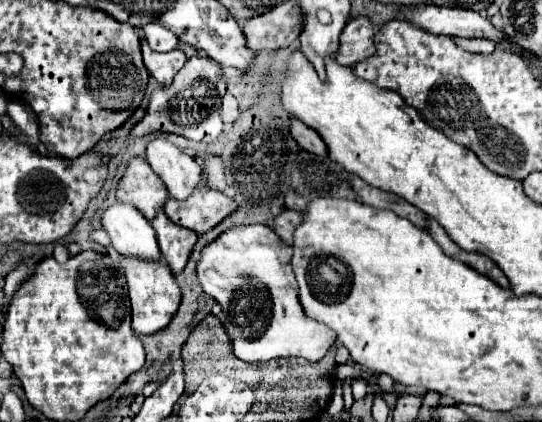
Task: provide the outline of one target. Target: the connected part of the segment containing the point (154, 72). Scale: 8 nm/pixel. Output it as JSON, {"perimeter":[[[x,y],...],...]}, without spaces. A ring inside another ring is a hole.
{"perimeter":[[[142,37],[142,57],[144,57],[144,65],[148,69],[148,73],[160,83],[160,85],[170,85],[174,75],[182,69],[186,55],[180,49],[168,51],[168,53],[156,53],[148,47],[146,39]]]}

